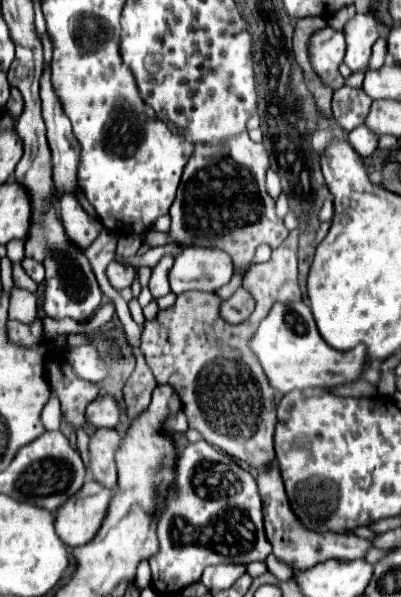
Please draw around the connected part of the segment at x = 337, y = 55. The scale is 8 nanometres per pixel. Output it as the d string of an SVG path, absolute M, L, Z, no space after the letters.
M321 28L311 34L309 40L309 62L315 68L315 74L331 90L339 90L345 78L339 74L339 64L345 56L345 40L339 30Z

